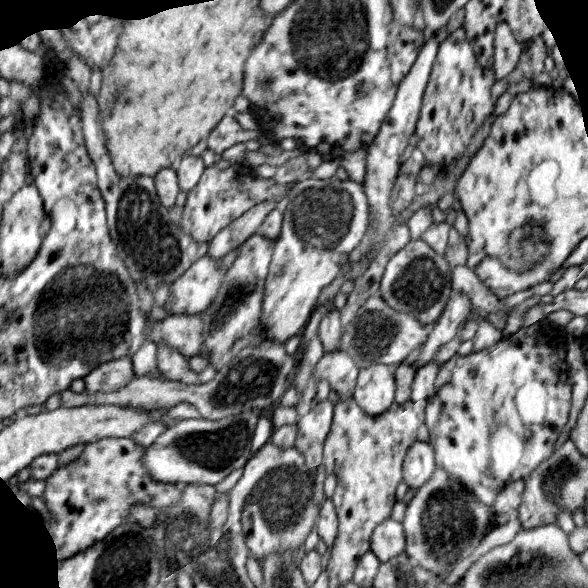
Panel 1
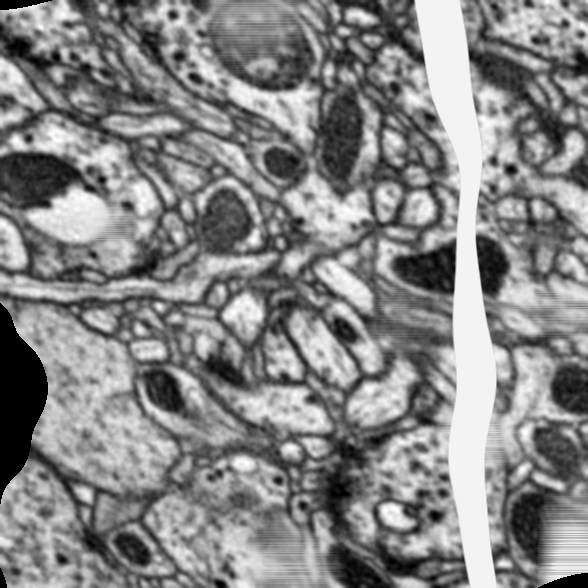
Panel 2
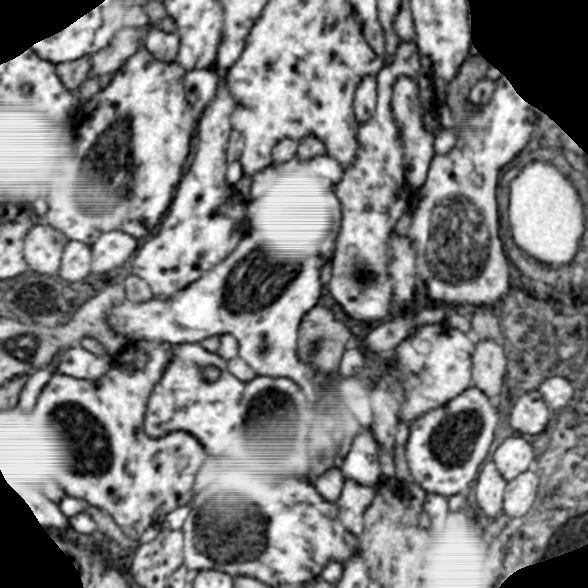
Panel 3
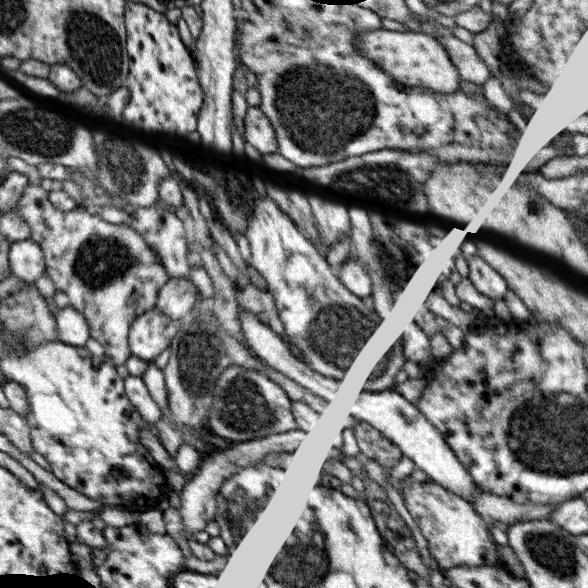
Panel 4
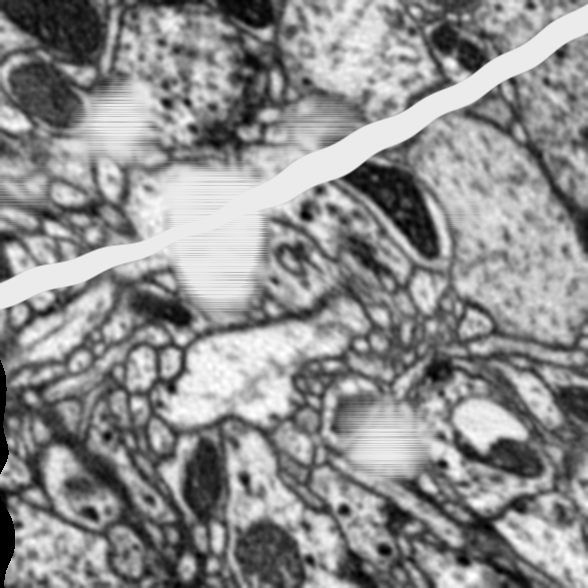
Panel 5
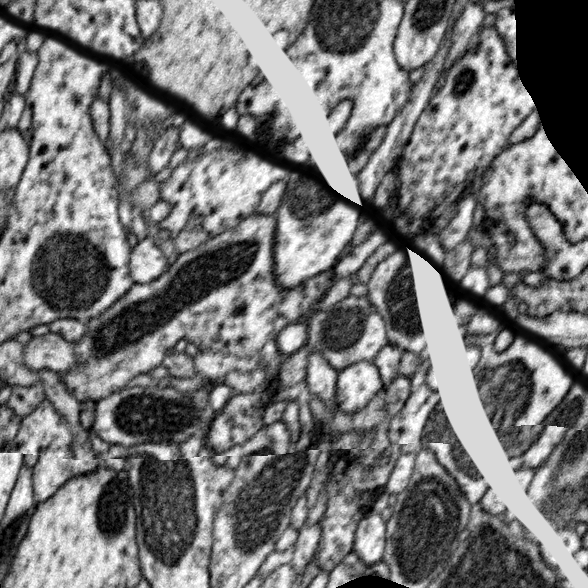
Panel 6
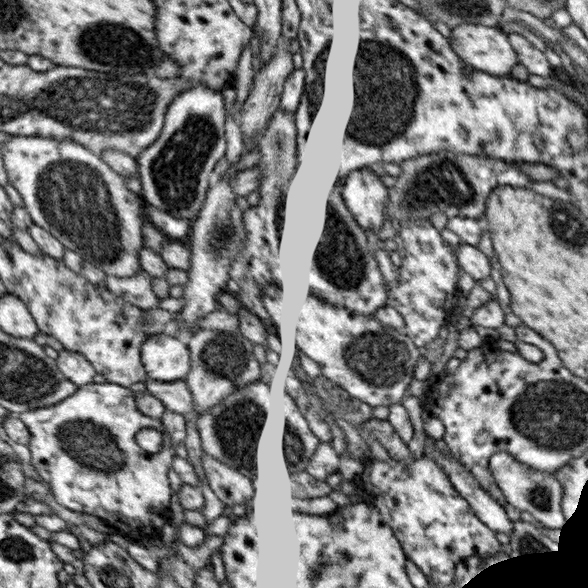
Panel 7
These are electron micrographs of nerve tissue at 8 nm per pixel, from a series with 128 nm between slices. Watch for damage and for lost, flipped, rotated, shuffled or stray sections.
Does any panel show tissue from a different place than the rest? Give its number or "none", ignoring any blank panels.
3

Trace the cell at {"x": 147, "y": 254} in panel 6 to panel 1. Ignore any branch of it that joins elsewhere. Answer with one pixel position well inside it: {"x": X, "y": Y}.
{"x": 196, "y": 288}

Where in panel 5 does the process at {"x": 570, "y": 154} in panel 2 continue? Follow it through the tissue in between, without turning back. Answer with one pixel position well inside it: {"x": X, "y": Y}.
{"x": 71, "y": 386}

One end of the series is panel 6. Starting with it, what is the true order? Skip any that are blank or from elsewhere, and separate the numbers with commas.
6, 7, 1, 4, 2, 5

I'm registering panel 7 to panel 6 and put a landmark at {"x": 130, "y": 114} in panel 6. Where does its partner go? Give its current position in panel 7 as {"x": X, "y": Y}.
{"x": 512, "y": 199}

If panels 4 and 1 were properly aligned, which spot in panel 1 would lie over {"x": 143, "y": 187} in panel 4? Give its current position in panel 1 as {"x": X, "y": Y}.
{"x": 283, "y": 473}

